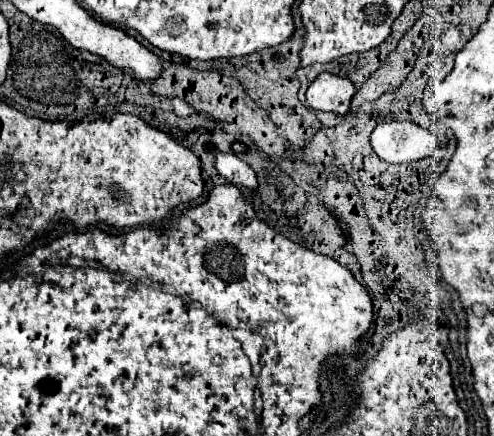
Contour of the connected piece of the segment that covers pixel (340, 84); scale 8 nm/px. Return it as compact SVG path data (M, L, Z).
M323 72L307 88L307 102L313 110L347 114L351 98L355 94L357 94L357 88L351 80Z

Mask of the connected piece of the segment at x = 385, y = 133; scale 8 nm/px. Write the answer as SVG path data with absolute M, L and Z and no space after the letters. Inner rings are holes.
M383 122L371 134L375 154L391 164L415 162L439 148L439 138L413 122Z

